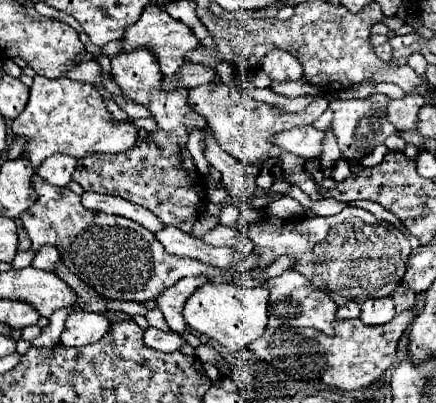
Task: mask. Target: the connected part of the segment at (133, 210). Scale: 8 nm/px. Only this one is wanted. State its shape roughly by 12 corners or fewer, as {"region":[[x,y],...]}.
{"region":[[84,192],[88,210],[130,218],[150,232],[162,222],[148,208],[118,196]]}

